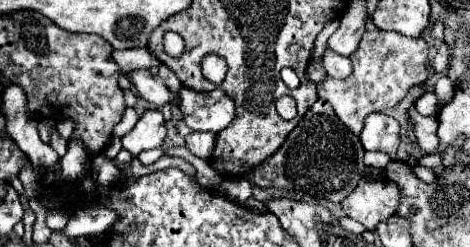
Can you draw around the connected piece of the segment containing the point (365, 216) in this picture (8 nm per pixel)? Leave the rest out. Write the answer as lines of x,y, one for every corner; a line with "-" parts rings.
362,178
354,192
342,202
342,210
366,226
366,230
376,230
376,226
388,220
398,206
398,188
386,178
366,180

